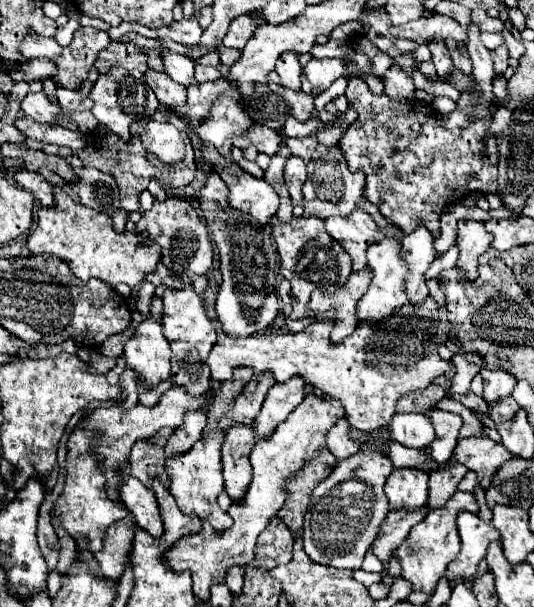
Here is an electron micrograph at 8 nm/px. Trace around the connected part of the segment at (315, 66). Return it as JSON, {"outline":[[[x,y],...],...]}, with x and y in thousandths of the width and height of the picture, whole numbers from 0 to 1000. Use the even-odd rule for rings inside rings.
{"outline":[[[584,96],[569,112],[569,122],[588,145],[610,148],[625,132],[652,125],[652,115],[644,96],[614,96],[614,99]]]}

